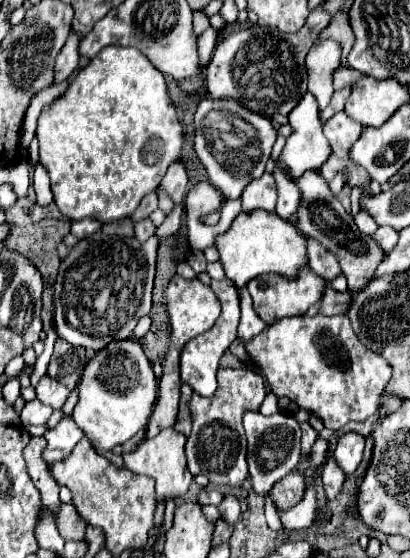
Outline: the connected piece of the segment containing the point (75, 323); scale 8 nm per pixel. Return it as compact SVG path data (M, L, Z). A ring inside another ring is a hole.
M101 230L91 238L79 240L79 244L73 250L69 250L67 258L61 262L57 282L55 282L53 300L55 300L55 326L59 336L73 346L81 346L95 352L107 346L111 340L129 338L137 320L147 316L151 310L155 256L157 256L155 236L151 236L145 244L139 244L135 238L121 238L117 234L109 234L107 230ZM101 320L107 320L109 332L99 330Z

